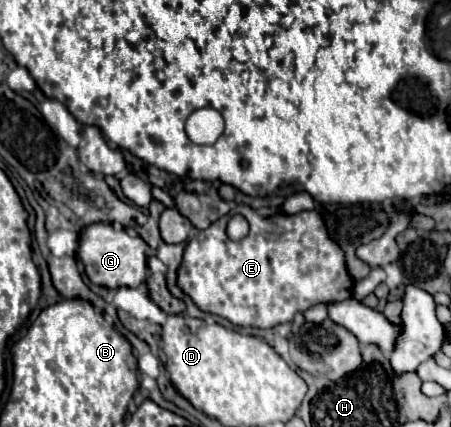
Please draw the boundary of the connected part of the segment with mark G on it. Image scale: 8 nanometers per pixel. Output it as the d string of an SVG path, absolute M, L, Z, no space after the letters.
M92 223L78 235L76 257L84 265L88 279L104 287L138 287L146 281L146 257L150 249L140 237L128 235L110 223Z

